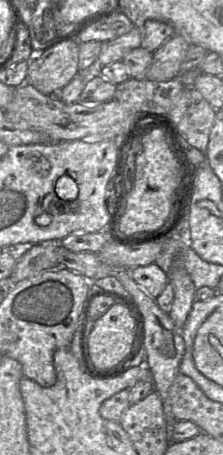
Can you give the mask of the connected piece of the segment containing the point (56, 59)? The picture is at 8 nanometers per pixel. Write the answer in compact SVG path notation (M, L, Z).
M67 40L37 53L28 67L27 83L46 95L57 95L80 73L79 45Z

